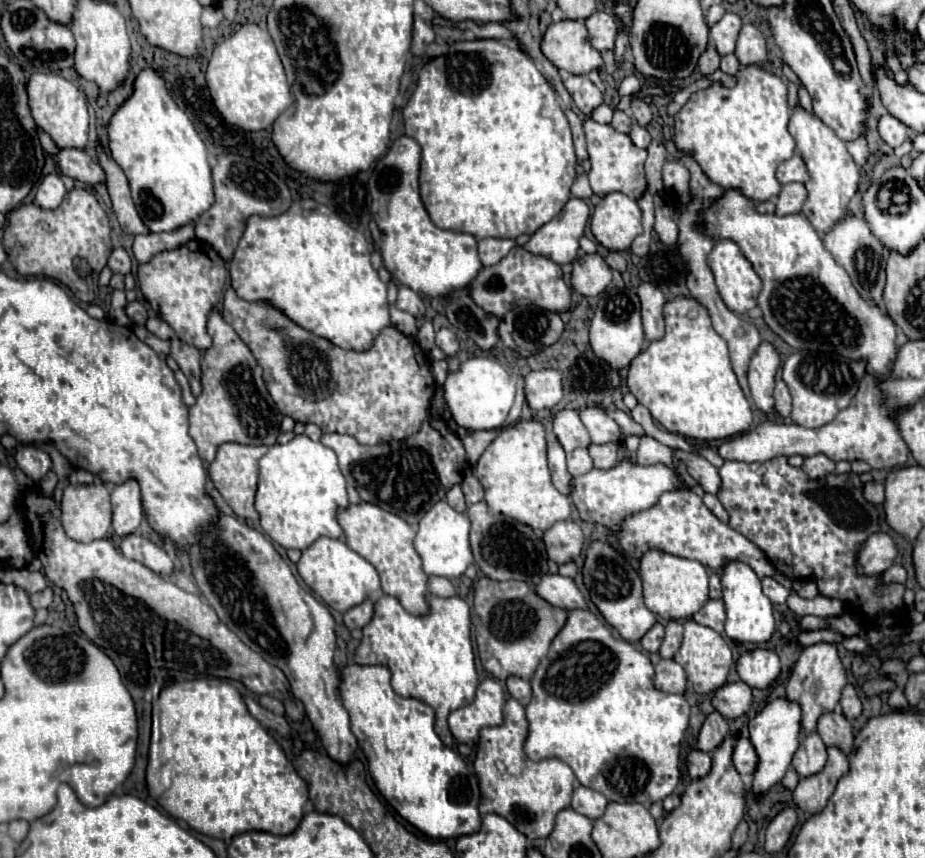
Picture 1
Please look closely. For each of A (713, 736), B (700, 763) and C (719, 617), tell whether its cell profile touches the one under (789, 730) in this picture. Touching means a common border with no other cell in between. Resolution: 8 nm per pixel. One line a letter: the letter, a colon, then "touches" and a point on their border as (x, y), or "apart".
A: apart
B: apart
C: apart

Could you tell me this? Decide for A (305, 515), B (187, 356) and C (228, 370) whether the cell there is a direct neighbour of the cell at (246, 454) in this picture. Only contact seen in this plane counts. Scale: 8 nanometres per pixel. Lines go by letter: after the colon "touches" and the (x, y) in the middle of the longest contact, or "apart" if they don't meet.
A: touches (256, 485)
B: apart
C: touches (237, 443)

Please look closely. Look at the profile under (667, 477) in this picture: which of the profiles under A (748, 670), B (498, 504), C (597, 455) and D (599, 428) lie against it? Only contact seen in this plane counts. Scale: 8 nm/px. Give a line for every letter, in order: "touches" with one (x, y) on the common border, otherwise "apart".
A: apart
B: touches (571, 503)
C: touches (610, 467)
D: apart

